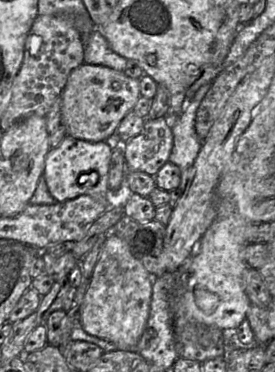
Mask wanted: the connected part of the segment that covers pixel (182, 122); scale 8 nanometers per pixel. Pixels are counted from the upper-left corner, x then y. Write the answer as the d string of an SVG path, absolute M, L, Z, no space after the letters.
M212 82L203 85L194 97L187 101L183 112L172 126L173 148L168 161L177 165L181 170L181 183L178 188L182 191L185 191L187 187L191 167L194 165L203 143L195 130L195 118L199 105L211 84Z

